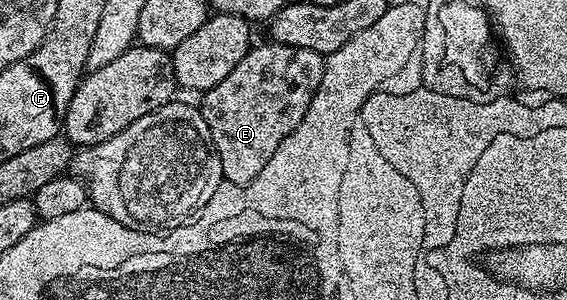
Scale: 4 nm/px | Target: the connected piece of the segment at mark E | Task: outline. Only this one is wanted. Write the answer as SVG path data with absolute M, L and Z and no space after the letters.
M269 40L263 42L263 46L251 45L244 60L240 60L240 64L236 64L236 68L232 68L232 72L216 84L216 88L201 95L200 109L208 124L208 132L212 132L212 144L220 156L223 179L237 186L247 186L252 180L262 177L264 164L268 164L272 156L278 153L284 136L292 133L296 124L304 120L304 112L308 112L308 104L312 104L316 88L320 88L326 67L325 57L308 48Z

